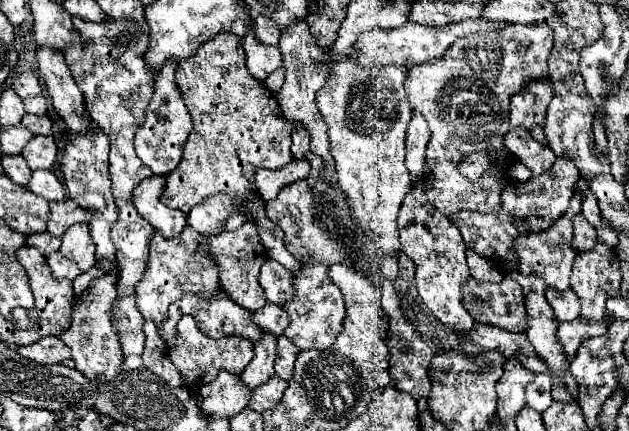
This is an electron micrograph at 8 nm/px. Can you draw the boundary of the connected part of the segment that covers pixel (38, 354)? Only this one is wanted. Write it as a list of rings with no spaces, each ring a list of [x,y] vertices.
[[[43,337],[27,347],[17,347],[17,353],[37,361],[37,363],[47,363],[47,365],[55,365],[55,363],[65,363],[71,359],[71,353],[67,349],[67,345],[63,345],[63,341],[59,337]]]

